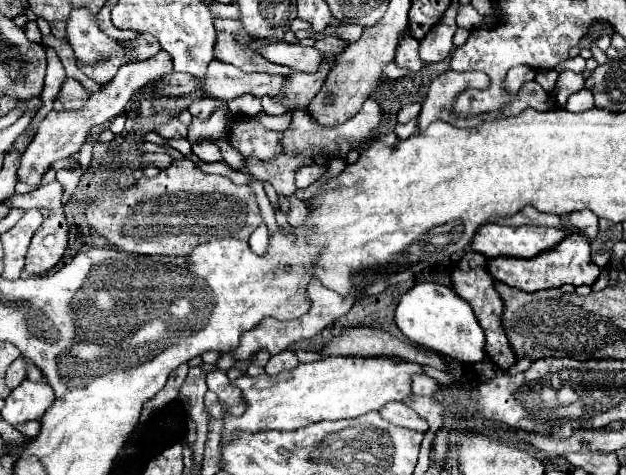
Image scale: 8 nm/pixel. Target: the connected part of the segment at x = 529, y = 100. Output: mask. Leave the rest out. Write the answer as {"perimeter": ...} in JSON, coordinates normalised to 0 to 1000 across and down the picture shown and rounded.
{"perimeter":[[[840,173],[834,181],[834,189],[827,194],[824,211],[815,215],[815,223],[805,227],[805,236],[796,236],[792,244],[824,244],[831,240],[837,227],[853,227],[853,232],[882,232],[888,227],[885,206],[866,189],[866,181],[859,173]]]}

